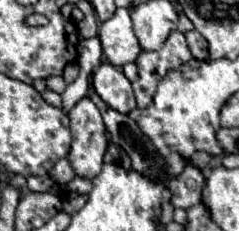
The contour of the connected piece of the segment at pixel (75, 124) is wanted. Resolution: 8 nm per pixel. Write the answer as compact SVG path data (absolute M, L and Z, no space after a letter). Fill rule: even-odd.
M82 98L70 112L72 148L70 164L80 178L94 178L102 170L102 158L108 148L106 128L100 110L90 98Z

